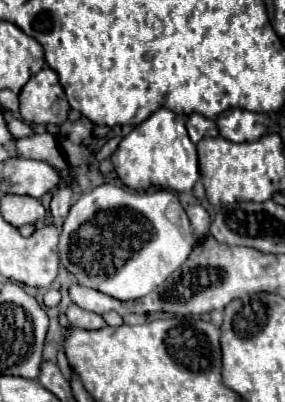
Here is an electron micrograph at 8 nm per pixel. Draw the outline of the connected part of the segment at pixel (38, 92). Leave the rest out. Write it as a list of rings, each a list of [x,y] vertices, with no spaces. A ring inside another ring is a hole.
[[[43,68],[41,72],[33,74],[31,80],[19,92],[19,112],[25,122],[29,124],[55,124],[61,126],[67,120],[69,106],[55,106],[65,104],[65,92],[59,84],[57,74],[51,68]]]

